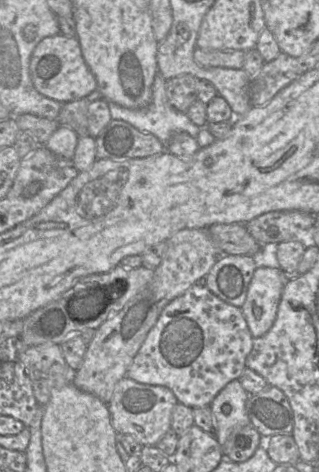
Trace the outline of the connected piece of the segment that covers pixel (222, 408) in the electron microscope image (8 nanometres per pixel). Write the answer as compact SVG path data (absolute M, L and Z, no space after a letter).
M236 379L228 383L209 405L216 423L215 437L221 446L235 428L250 424L246 409L248 395Z

